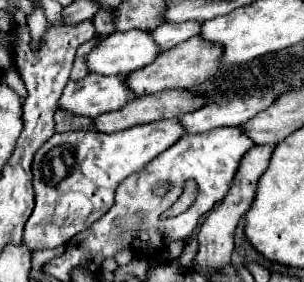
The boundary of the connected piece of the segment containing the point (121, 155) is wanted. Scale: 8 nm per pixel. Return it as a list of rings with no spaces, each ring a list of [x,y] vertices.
[[[179,119],[137,125],[117,133],[101,133],[97,129],[55,133],[33,159],[35,209],[25,225],[23,241],[31,245],[31,249],[67,245],[71,237],[91,227],[111,209],[115,187],[127,175],[141,171],[177,143],[181,135],[185,135],[185,129]]]

